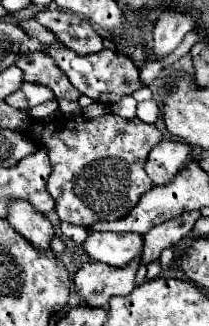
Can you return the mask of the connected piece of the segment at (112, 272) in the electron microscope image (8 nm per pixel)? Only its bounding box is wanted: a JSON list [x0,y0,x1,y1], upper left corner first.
[73,259,139,307]

